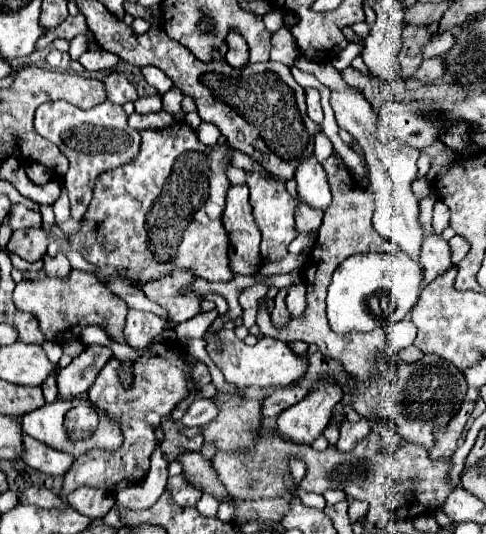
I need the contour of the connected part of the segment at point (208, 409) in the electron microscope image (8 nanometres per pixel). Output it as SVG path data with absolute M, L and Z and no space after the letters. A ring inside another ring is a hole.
M214 398L208 400L196 400L190 404L188 412L182 418L184 426L204 426L206 422L212 422L218 414L218 404L214 402Z

